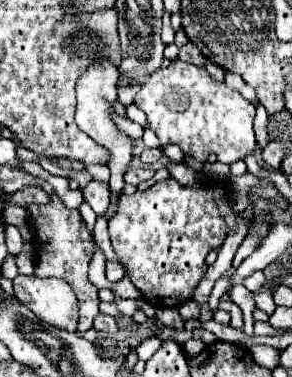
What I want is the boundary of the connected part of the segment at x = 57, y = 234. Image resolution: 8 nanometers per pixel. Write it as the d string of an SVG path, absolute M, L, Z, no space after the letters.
M50 193L48 205L28 205L26 211L30 215L32 233L34 233L34 249L36 249L36 261L34 261L34 273L38 277L60 277L68 281L78 297L80 303L80 321L78 321L78 335L92 329L94 317L98 311L98 289L88 279L88 267L94 255L94 241L92 235L76 209L68 209L62 205L62 201Z

